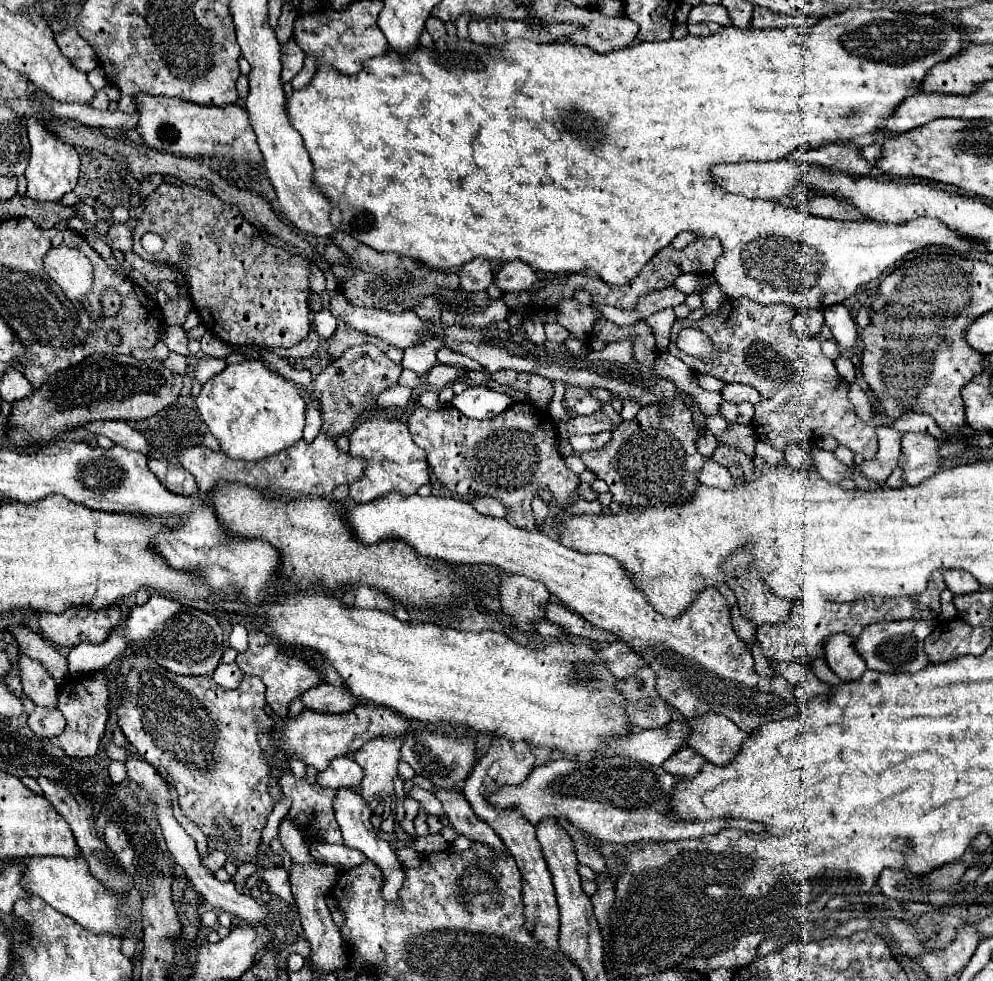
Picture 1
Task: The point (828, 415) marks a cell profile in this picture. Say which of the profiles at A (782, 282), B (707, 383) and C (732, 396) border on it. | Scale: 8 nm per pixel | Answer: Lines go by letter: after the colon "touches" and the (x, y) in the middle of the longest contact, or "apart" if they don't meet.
A: touches (762, 303)
B: touches (712, 376)
C: touches (750, 386)

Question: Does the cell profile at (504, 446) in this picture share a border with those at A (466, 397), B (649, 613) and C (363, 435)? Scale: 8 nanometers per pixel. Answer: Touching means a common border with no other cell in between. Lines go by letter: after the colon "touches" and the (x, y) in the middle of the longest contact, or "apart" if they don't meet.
A: touches (479, 418)
B: touches (521, 528)
C: touches (419, 446)

